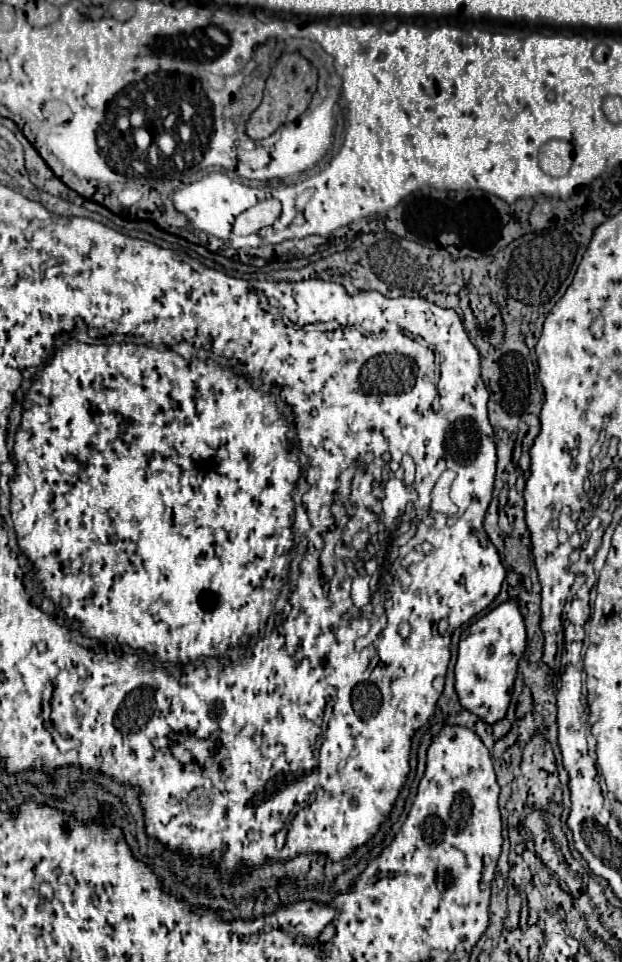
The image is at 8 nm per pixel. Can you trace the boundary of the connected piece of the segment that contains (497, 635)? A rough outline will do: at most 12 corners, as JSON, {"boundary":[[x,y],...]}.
{"boundary":[[517,598],[463,630],[455,690],[489,724],[505,716],[525,652]]}

